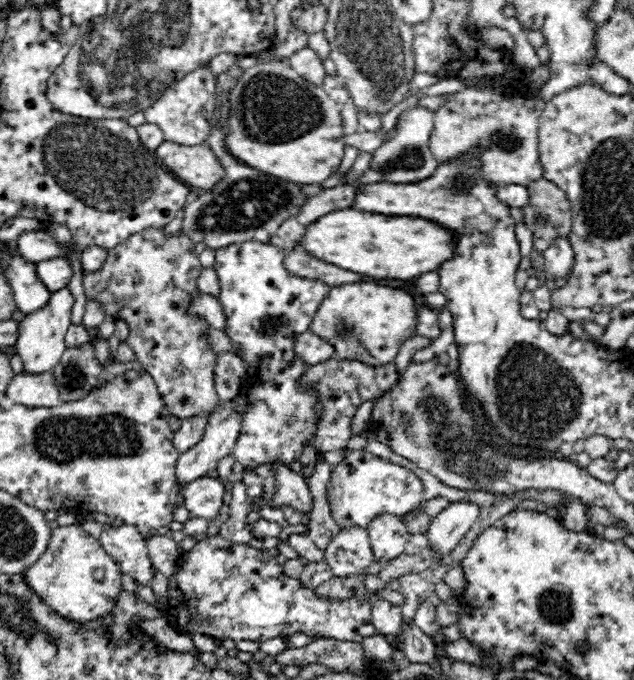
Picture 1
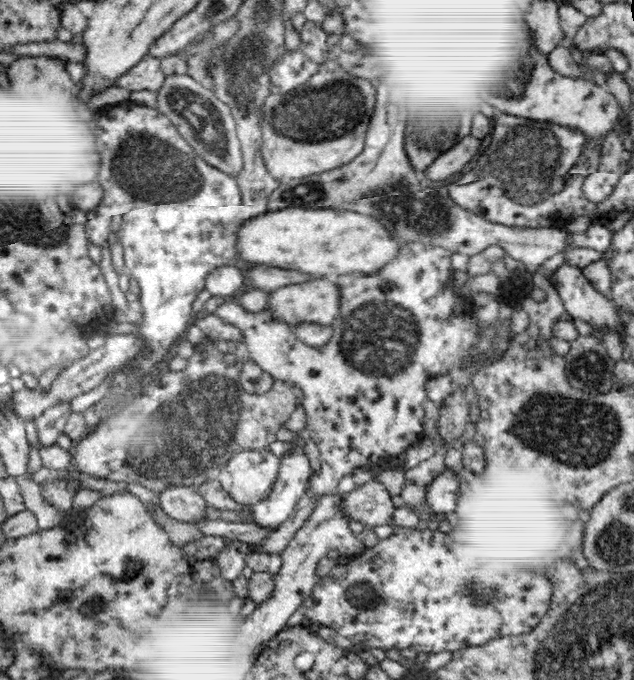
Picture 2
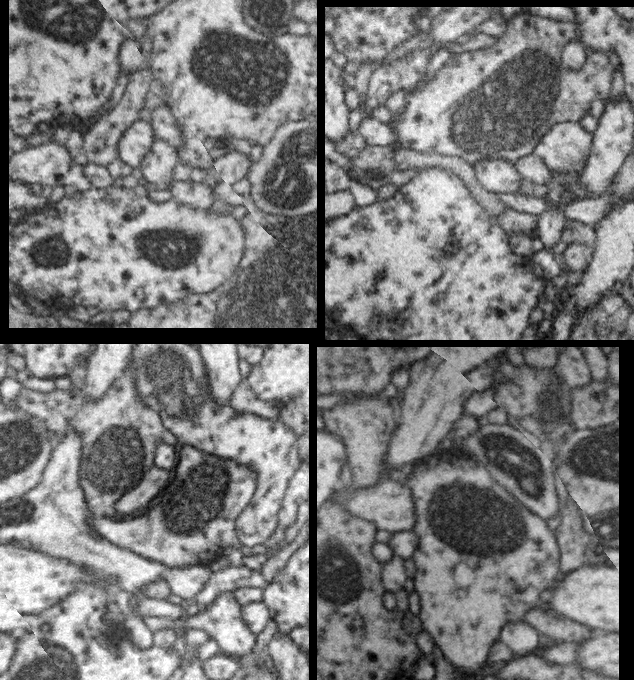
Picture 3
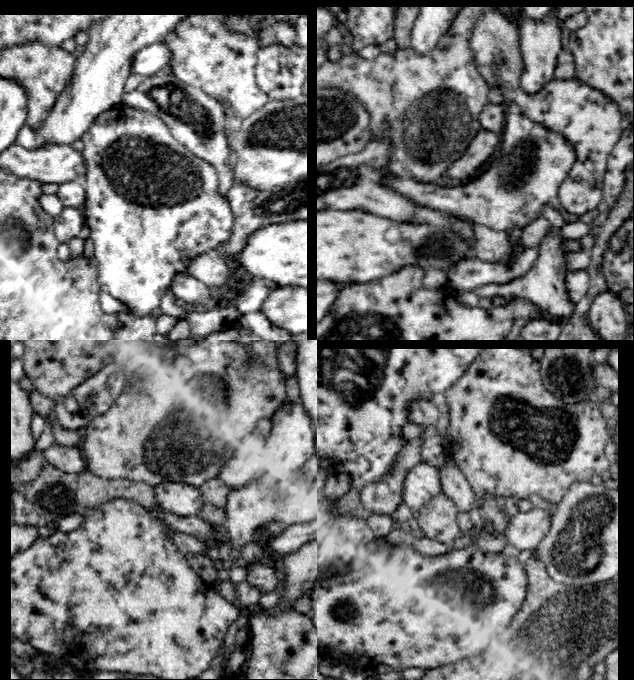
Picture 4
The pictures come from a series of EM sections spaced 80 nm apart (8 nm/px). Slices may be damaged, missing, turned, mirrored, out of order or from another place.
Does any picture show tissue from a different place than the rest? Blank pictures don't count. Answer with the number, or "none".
none

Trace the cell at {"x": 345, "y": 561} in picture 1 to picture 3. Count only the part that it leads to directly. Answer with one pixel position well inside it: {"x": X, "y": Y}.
{"x": 54, "y": 42}

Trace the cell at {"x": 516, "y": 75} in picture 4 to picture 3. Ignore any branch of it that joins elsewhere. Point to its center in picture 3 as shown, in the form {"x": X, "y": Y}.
{"x": 170, "y": 378}

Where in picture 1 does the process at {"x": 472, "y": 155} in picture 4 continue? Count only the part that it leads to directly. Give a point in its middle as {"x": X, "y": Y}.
{"x": 197, "y": 165}

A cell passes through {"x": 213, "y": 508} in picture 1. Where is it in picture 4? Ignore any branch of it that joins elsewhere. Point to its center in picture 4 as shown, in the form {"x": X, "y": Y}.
{"x": 422, "y": 483}

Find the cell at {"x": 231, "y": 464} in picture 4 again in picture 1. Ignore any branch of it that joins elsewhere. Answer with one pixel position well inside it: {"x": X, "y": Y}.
{"x": 361, "y": 486}

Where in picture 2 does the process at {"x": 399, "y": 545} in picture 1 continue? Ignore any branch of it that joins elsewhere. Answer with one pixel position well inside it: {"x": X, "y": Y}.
{"x": 295, "y": 470}

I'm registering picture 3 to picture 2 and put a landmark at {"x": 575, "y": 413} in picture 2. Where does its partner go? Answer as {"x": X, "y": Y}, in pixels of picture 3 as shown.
{"x": 247, "y": 54}

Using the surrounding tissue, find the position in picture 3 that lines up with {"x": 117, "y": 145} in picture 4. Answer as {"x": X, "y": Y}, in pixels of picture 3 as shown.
{"x": 443, "y": 490}

